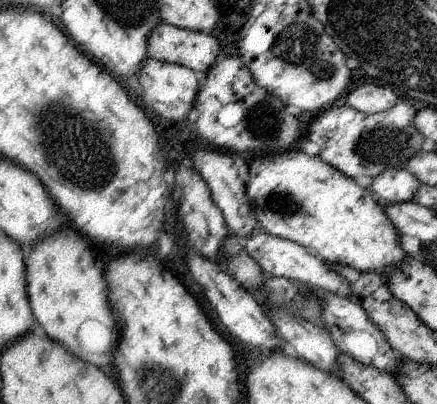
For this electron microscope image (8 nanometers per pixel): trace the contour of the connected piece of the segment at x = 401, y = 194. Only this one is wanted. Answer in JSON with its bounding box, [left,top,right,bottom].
[370,166,420,204]

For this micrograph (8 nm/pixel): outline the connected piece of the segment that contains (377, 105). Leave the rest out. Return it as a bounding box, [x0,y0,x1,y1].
[345,84,400,115]

